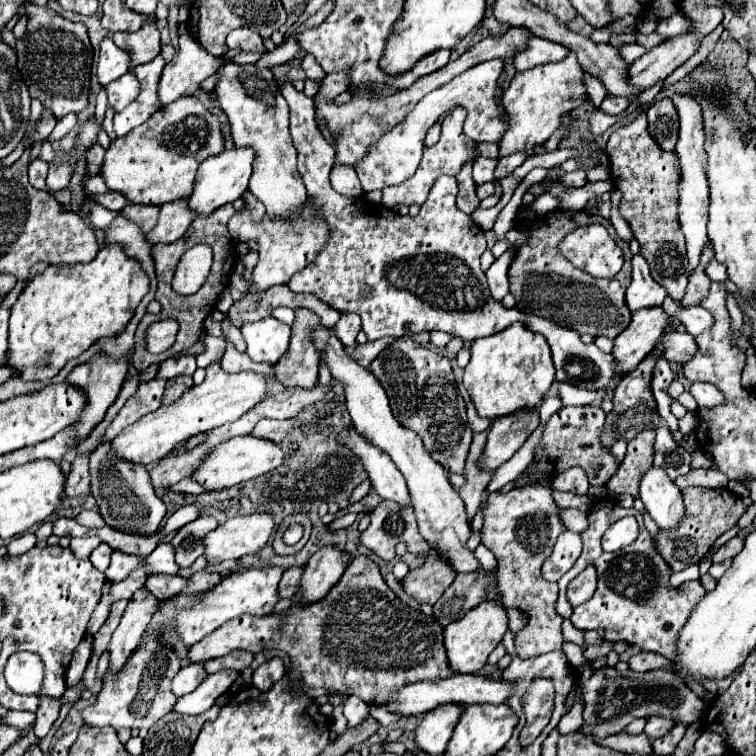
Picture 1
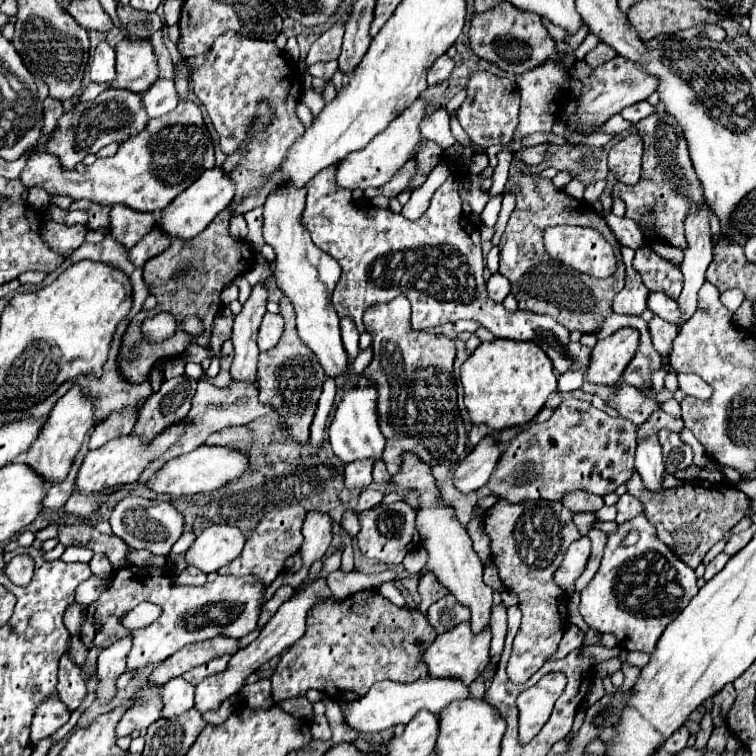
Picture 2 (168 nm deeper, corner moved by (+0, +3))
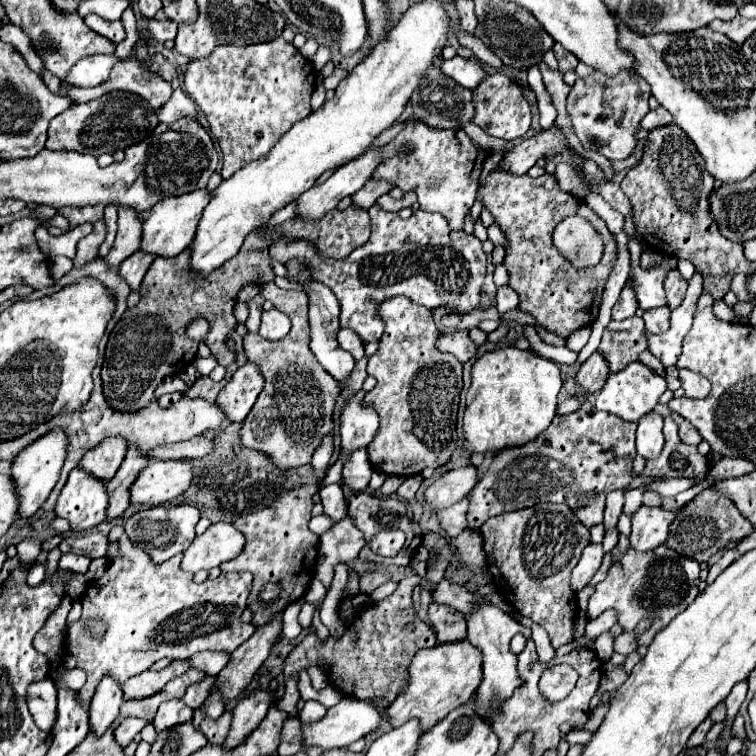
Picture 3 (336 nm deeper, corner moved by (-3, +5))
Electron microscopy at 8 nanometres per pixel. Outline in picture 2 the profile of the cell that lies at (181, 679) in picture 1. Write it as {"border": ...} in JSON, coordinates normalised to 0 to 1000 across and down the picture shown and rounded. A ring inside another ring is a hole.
{"border":[[[241,894],[230,897],[228,902],[220,902],[214,907],[214,923],[217,923],[217,950],[238,947],[241,942],[251,939],[257,934],[257,907],[246,902]]]}

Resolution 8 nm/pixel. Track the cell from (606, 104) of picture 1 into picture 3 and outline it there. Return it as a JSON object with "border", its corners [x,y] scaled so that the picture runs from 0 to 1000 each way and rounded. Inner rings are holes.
{"border":[[[874,140],[874,143],[869,143],[869,146],[861,146],[861,148],[851,156],[848,167],[851,167],[853,172],[866,172],[866,169],[874,169],[874,167],[888,164],[888,161],[890,161],[888,151]]]}

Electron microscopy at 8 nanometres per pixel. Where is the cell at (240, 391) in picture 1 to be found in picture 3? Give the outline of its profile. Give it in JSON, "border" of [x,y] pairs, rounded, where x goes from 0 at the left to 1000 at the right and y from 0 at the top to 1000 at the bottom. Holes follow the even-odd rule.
{"border":[[[99,619],[73,667],[73,683],[89,685],[97,704],[120,701],[139,688],[142,651],[134,635]]]}

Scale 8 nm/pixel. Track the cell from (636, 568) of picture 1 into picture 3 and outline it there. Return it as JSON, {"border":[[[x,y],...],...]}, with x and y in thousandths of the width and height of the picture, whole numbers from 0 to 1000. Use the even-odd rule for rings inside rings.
{"border":[[[872,722],[861,730],[837,730],[829,728],[821,733],[811,725],[811,749],[798,770],[787,775],[787,786],[779,791],[776,817],[787,820],[795,810],[811,804],[816,807],[819,825],[824,833],[837,833],[845,820],[858,817],[864,825],[856,841],[866,841],[874,831],[885,825],[898,810],[903,810],[925,786],[925,746],[919,741],[903,738],[896,730],[888,730],[882,722]]]}

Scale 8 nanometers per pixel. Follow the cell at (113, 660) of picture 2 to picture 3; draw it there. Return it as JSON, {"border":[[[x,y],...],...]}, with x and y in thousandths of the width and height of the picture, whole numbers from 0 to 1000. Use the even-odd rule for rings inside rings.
{"border":[[[144,894],[136,897],[118,931],[120,968],[126,974],[136,974],[136,968],[142,968],[142,963],[152,955],[152,950],[157,947],[160,929],[163,929],[160,907]]]}

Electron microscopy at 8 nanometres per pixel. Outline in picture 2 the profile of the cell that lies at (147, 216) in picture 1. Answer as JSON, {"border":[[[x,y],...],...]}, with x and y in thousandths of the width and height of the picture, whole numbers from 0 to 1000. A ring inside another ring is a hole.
{"border":[[[151,272],[146,280],[148,312],[167,328],[175,328],[188,312],[193,312],[201,304],[204,296],[206,283],[201,280],[169,278],[167,272]]]}

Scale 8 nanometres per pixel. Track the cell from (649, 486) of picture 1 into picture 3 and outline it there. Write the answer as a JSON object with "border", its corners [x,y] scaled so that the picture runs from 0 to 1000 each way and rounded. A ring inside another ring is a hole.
{"border":[[[866,545],[851,550],[843,561],[843,601],[851,606],[869,606],[877,593],[877,553]]]}

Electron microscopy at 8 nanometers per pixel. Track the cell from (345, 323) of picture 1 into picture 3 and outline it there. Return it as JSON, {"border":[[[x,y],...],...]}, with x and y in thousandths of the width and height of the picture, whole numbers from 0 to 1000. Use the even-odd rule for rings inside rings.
{"border":[[[451,434],[451,460],[464,466],[464,471],[470,476],[478,476],[480,468],[483,468],[480,450],[475,450],[475,444],[470,439],[464,439],[462,434]]]}

